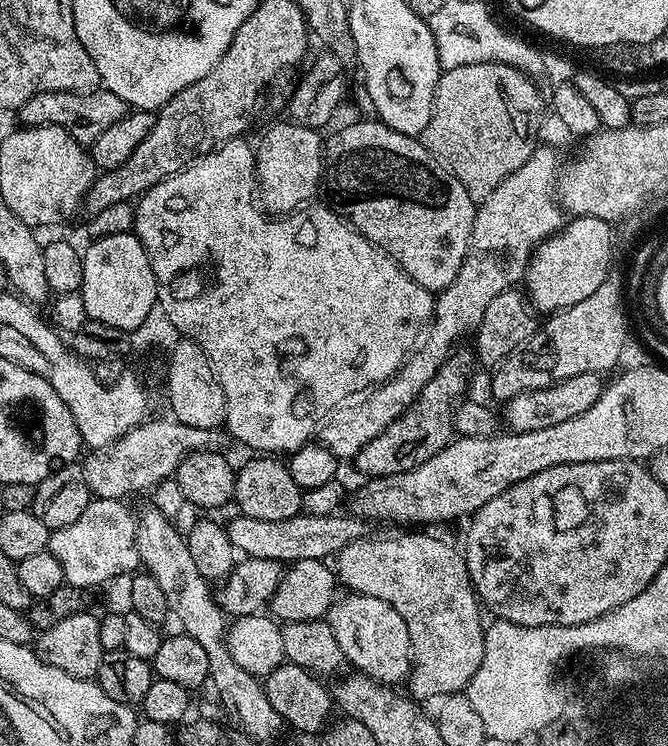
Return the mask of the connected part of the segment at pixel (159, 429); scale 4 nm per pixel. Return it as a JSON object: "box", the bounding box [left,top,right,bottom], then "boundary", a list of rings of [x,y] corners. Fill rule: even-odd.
{"box":[83,418,221,500],"boundary":[[[174,418],[167,419],[149,419],[129,430],[121,440],[115,440],[110,447],[89,451],[89,456],[83,457],[86,482],[95,499],[124,500],[131,492],[147,493],[162,481],[175,477],[182,458],[191,452],[207,452],[221,447],[219,431],[198,430]]]}

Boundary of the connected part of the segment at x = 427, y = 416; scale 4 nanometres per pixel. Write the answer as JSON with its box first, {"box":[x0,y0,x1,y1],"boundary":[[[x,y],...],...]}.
{"box":[354,347,474,478],"boundary":[[[457,347],[438,366],[438,374],[426,382],[420,397],[403,412],[398,419],[390,422],[378,438],[366,442],[362,450],[354,458],[354,465],[364,478],[377,476],[393,476],[402,474],[406,470],[414,470],[414,466],[422,466],[434,454],[438,454],[454,439],[454,406],[465,399],[464,391],[468,388],[468,379],[474,368],[474,352],[471,347]]]}

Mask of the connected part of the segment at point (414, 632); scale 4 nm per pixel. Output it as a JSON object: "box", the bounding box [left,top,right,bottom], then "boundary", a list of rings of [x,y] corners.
{"box":[334,530,486,702],"boundary":[[[420,530],[411,532],[414,533],[410,536],[392,536],[389,540],[365,538],[350,542],[350,546],[346,546],[334,557],[334,571],[339,583],[343,587],[345,584],[349,593],[382,598],[382,602],[390,602],[394,610],[406,618],[413,663],[406,684],[412,687],[411,695],[417,701],[425,702],[431,696],[443,698],[452,692],[464,692],[467,689],[470,678],[474,678],[478,666],[482,666],[486,624],[480,621],[482,604],[472,589],[472,579],[463,555],[436,536],[423,536]]]}

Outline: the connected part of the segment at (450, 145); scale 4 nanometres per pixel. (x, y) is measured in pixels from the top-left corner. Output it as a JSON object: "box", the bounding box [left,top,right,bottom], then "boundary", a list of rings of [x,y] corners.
{"box":[418,60,546,201],"boundary":[[[491,60],[466,66],[445,68],[440,73],[440,81],[434,94],[434,106],[426,130],[418,137],[428,153],[440,161],[448,171],[466,186],[466,194],[474,201],[486,199],[501,182],[510,178],[526,158],[538,146],[540,119],[546,116],[546,100],[536,89],[537,81],[519,72],[514,66],[506,66]]]}

